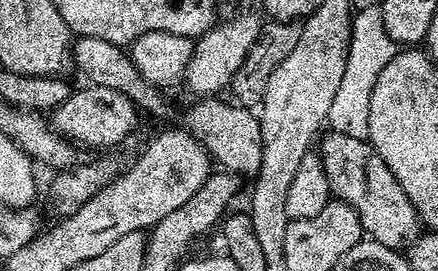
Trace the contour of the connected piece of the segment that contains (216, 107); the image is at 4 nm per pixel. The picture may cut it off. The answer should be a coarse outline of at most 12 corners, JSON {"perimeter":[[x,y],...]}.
{"perimeter":[[205,96],[185,126],[223,170],[252,177],[263,160],[257,114]]}

